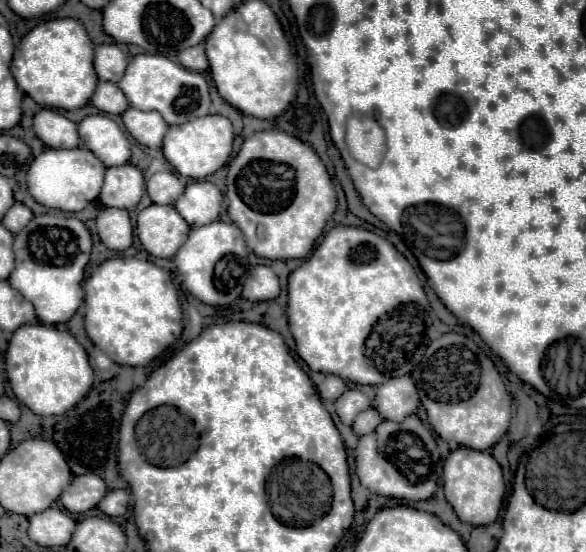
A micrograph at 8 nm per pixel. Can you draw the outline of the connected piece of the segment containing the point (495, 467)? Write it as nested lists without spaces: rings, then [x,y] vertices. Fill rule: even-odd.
[[[458,448],[450,452],[450,456],[444,460],[444,496],[462,522],[468,522],[472,526],[492,524],[498,518],[504,498],[504,480],[500,464],[490,452],[470,448]]]

